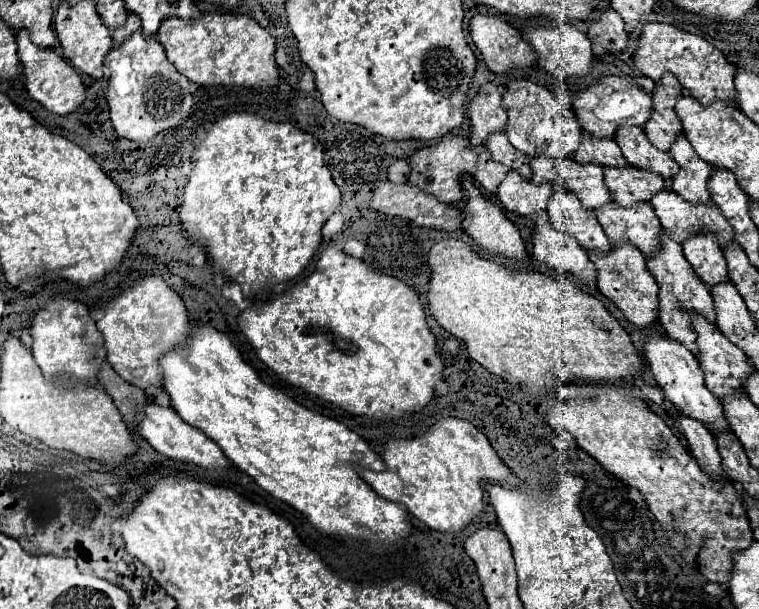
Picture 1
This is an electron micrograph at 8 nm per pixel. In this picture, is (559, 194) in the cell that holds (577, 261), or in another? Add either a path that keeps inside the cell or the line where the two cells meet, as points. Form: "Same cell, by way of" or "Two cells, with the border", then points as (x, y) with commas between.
Two cells, with the border (547, 210), (552, 225), (558, 231), (562, 231), (562, 233), (575, 236), (578, 243), (587, 250)

